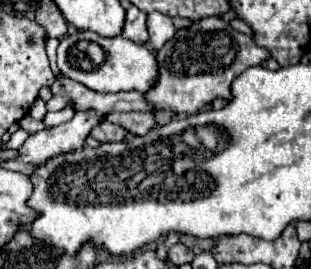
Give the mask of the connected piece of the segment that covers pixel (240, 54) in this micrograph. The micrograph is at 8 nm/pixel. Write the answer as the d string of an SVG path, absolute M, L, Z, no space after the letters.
M202 18L190 28L176 30L174 38L156 52L158 78L152 88L144 92L144 98L154 106L154 112L172 110L180 116L194 114L214 98L232 98L232 78L236 78L236 74L248 66L262 64L266 58L270 58L268 50L256 46L252 36L232 30L226 20Z

